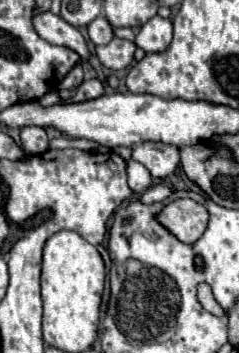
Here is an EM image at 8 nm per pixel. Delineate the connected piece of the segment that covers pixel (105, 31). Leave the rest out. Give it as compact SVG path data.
M98 16L88 24L88 36L98 46L98 44L110 42L114 38L114 32L112 32L112 26L108 24L108 20L104 16Z

